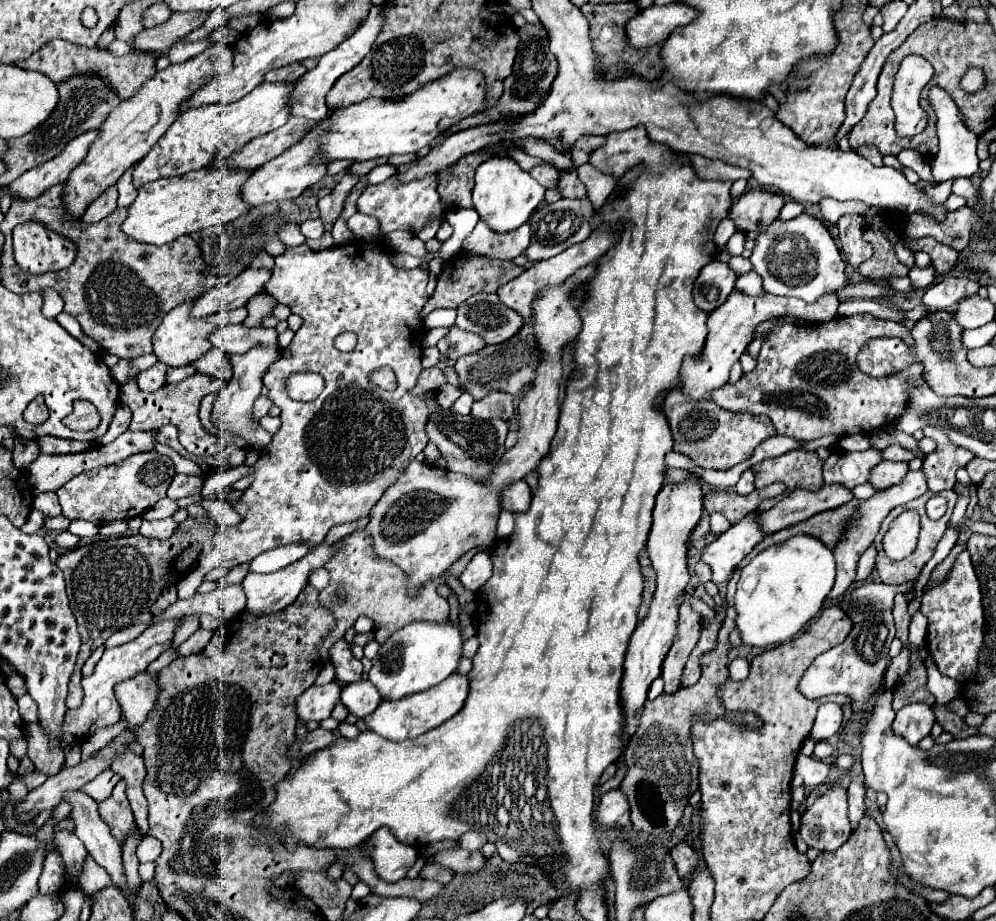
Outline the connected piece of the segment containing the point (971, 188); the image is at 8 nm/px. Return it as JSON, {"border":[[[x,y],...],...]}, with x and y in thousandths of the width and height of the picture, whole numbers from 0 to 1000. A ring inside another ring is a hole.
{"border":[[[969,192],[959,194],[959,199],[957,199],[957,210],[969,214],[973,227],[981,227],[981,220],[983,220],[983,207],[981,207],[981,203],[977,201],[975,194],[969,194]]]}

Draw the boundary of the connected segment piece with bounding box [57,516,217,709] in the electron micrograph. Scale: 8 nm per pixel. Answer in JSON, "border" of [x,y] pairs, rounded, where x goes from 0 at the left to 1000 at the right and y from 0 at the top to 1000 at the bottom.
{"border":[[[190,560],[181,568],[178,577],[168,587],[146,585],[142,581],[119,583],[97,587],[85,594],[77,594],[75,598],[67,598],[59,603],[57,616],[65,622],[67,648],[71,653],[71,663],[79,679],[81,705],[75,720],[75,735],[69,737],[69,755],[67,770],[73,770],[81,763],[83,750],[79,746],[81,724],[89,716],[89,711],[103,700],[113,685],[119,685],[134,676],[152,676],[154,668],[150,666],[152,655],[158,653],[158,646],[174,633],[180,633],[186,624],[192,622],[196,609],[206,598],[206,592],[212,590],[212,581],[218,574],[218,568],[209,561],[199,568]]]}

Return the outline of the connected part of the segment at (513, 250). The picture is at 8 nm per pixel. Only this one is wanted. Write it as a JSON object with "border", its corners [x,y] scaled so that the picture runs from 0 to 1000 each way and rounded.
{"border":[[[485,240],[469,255],[463,270],[471,277],[485,277],[493,281],[517,281],[531,266],[531,240],[513,253],[495,253]]]}

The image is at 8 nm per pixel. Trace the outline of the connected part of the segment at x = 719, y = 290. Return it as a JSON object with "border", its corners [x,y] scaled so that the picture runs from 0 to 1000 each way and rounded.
{"border":[[[716,283],[714,288],[708,288],[698,305],[698,314],[696,314],[698,331],[714,340],[716,336],[720,336],[730,327],[732,318],[738,314],[738,305],[740,305],[740,296],[732,292],[730,286]]]}

